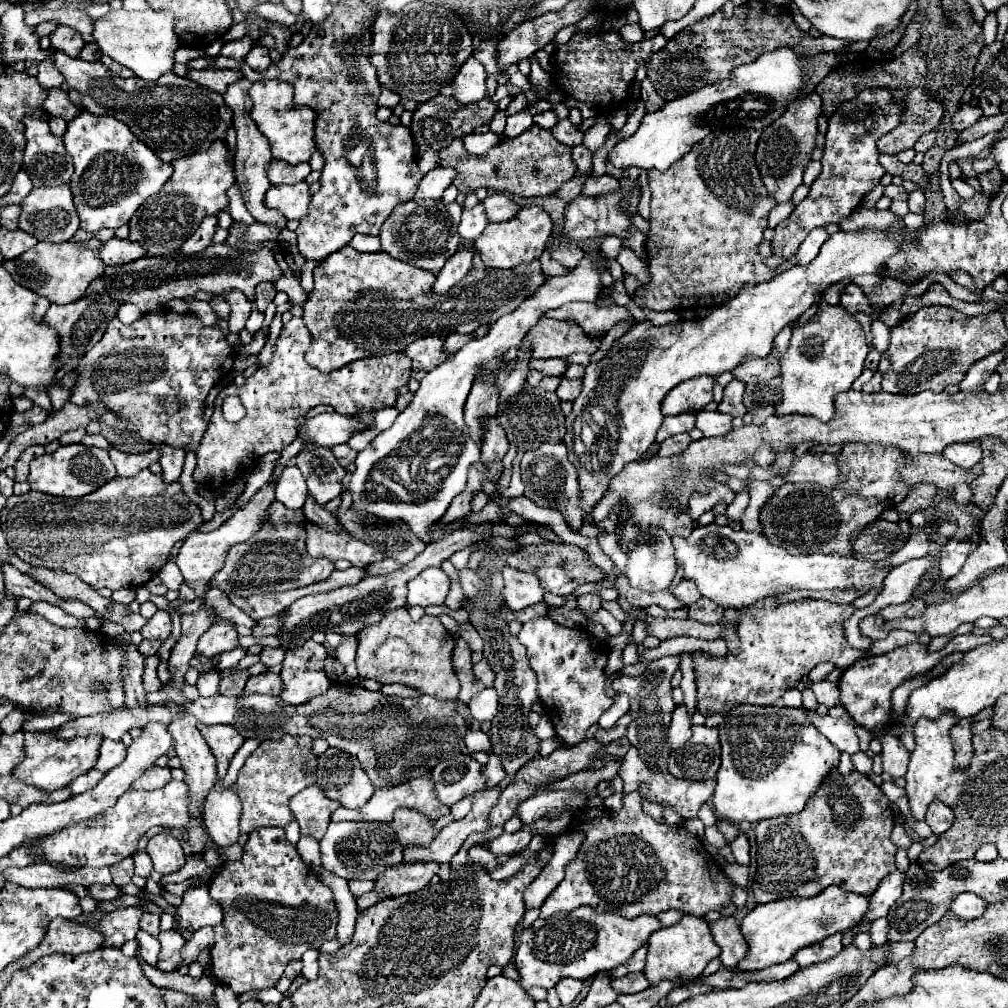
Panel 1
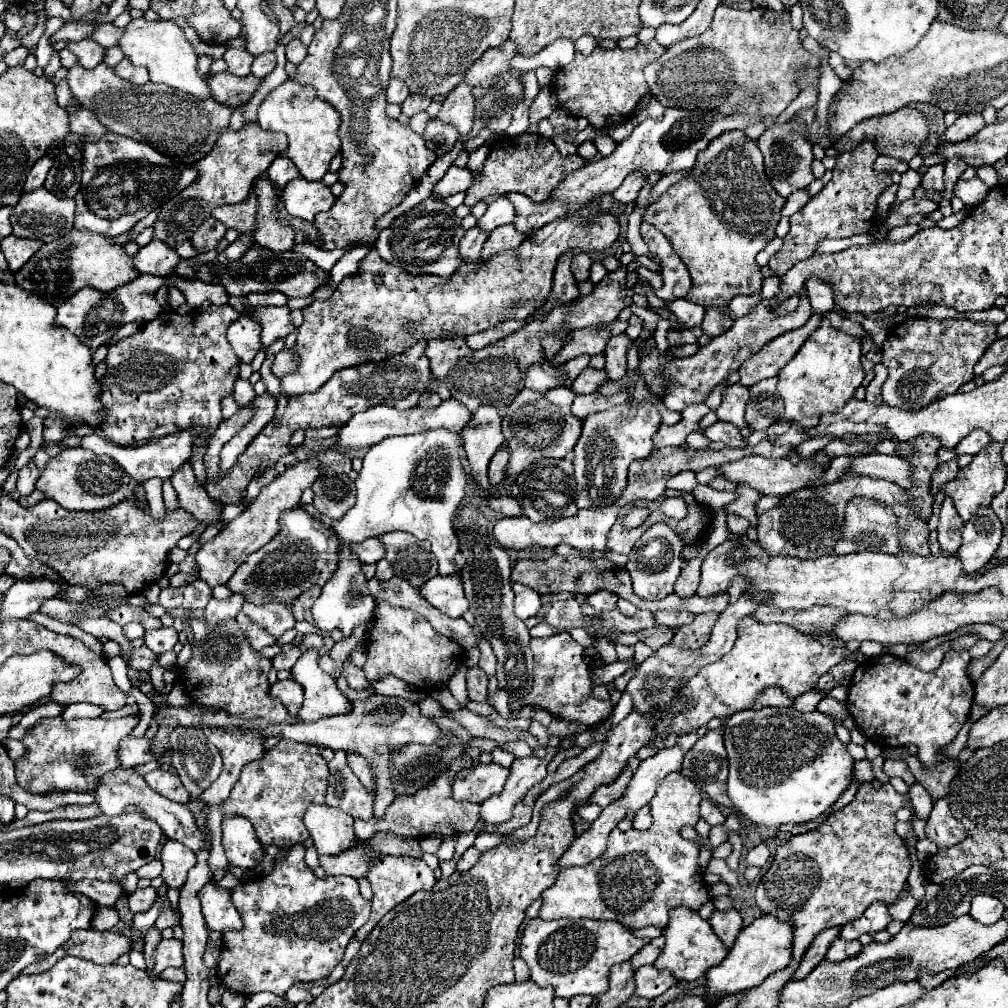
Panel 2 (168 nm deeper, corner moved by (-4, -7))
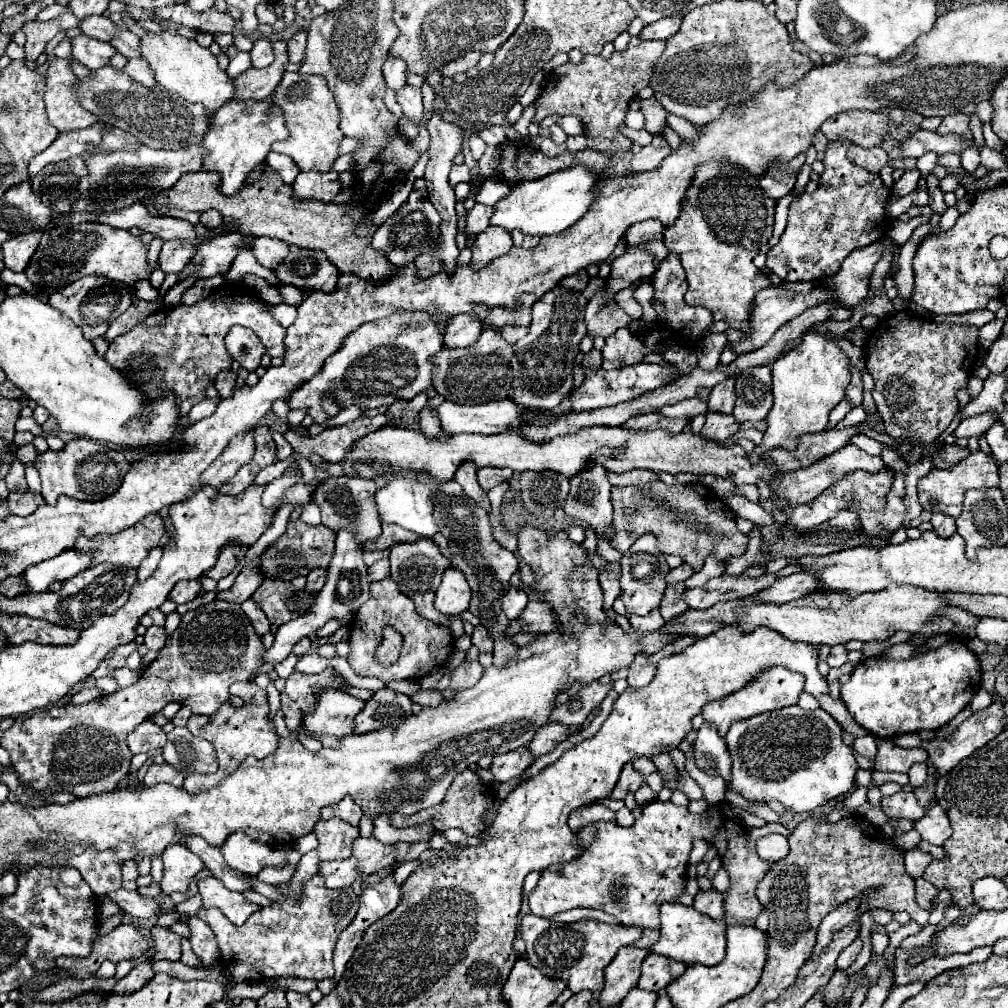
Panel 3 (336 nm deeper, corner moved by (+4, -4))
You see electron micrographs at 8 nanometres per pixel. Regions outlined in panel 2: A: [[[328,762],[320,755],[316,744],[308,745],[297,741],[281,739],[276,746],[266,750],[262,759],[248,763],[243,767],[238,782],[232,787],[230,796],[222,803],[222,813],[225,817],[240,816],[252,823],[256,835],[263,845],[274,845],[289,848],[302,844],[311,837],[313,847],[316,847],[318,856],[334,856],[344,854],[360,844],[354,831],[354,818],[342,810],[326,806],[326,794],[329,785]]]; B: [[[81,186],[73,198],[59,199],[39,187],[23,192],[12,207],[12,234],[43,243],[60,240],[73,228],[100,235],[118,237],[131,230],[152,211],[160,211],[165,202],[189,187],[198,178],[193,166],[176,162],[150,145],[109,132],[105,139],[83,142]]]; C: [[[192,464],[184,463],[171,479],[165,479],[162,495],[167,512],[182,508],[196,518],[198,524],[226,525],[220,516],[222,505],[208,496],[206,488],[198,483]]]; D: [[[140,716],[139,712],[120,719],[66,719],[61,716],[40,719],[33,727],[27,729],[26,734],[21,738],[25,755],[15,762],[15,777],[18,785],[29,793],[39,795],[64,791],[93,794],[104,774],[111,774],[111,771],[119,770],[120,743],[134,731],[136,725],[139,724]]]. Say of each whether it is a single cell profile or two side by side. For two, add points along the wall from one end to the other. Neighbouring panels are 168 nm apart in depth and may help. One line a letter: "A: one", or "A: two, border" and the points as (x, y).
A: two, border (324, 804), (313, 803), (302, 817), (310, 836)
B: two, border (73, 198), (75, 208), (72, 221), (74, 227)
C: two, border (171, 479), (170, 483), (175, 491), (180, 507)
D: one

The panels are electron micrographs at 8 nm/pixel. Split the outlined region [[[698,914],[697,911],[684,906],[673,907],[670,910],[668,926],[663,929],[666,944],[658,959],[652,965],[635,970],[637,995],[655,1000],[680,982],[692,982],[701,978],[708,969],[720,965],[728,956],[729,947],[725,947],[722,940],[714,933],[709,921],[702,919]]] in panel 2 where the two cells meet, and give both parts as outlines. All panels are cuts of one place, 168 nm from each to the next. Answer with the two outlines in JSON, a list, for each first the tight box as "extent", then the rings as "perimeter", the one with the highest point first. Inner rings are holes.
[{"extent":[654,907,729,982],"perimeter":[[[673,907],[669,912],[669,923],[663,929],[666,944],[660,952],[654,967],[670,971],[679,982],[696,981],[705,975],[711,967],[720,965],[728,956],[729,947],[725,947],[722,940],[714,933],[709,921],[706,921],[689,907]]]},{"extent":[634,964,680,1000],"perimeter":[[[654,964],[639,967],[635,970],[634,978],[635,993],[649,1000],[655,1000],[672,986],[680,983],[670,971],[656,969]]]}]

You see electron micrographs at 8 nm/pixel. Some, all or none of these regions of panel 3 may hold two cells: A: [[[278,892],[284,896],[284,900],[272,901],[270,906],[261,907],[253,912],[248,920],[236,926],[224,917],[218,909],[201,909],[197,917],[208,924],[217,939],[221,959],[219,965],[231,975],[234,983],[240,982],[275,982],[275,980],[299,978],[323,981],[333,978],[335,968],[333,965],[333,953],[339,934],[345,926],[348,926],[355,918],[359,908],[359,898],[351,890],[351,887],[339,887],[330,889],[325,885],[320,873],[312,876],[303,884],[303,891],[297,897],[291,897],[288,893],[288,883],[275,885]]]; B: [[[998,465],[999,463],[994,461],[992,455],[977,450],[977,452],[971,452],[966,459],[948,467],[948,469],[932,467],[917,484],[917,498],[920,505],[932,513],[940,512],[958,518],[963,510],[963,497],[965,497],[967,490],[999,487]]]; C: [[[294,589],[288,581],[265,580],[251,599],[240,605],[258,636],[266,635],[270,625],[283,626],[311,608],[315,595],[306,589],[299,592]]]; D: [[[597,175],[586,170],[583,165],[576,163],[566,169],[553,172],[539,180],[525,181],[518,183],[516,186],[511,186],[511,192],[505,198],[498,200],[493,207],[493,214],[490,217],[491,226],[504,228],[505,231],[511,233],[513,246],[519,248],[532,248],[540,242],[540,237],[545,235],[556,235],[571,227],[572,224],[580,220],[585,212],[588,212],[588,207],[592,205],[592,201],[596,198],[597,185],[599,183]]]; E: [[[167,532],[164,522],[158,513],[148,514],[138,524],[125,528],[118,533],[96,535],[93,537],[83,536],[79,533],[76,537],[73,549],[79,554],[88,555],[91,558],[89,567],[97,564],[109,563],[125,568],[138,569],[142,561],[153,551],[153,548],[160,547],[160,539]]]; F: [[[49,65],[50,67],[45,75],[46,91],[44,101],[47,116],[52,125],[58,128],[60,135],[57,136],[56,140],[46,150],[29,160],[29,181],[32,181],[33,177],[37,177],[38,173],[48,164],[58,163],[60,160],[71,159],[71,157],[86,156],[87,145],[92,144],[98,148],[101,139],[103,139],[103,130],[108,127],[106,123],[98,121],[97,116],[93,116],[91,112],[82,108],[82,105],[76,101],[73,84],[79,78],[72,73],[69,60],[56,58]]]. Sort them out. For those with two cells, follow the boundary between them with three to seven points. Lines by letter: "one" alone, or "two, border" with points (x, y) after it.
A: one
B: one
C: two, border (251, 598), (261, 611), (271, 624)
D: two, border (510, 232), (519, 229), (525, 234), (534, 234), (539, 237)
E: one
F: two, border (97, 121), (87, 127), (60, 132)

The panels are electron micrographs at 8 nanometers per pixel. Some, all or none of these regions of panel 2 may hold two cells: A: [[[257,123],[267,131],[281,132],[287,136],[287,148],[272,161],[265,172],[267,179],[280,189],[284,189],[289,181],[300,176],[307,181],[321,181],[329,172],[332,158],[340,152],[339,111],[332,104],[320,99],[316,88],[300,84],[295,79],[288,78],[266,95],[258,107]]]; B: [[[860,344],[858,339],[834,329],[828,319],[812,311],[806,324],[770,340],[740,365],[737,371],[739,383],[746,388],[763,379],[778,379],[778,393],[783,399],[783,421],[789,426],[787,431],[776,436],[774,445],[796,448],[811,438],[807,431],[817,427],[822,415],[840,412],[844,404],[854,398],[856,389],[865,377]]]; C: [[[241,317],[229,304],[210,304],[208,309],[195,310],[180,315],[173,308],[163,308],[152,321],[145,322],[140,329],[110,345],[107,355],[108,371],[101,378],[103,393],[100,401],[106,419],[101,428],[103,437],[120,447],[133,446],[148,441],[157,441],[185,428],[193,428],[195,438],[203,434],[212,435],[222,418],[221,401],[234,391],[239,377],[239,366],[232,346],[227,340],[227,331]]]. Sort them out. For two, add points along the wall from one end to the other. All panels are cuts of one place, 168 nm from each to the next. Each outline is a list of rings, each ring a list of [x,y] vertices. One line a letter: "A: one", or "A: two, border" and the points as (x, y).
A: two, border (281, 156), (286, 156), (301, 175)
B: two, border (822, 317), (817, 328), (779, 371), (777, 376)
C: one

